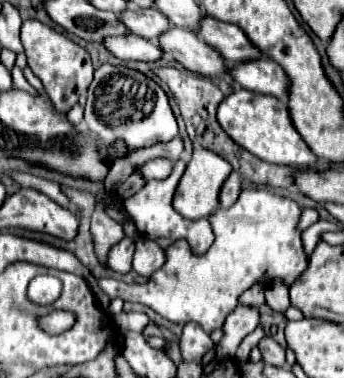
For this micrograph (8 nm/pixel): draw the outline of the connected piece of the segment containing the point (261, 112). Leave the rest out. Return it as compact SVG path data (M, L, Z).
M237 89L219 103L217 121L237 145L241 145L243 149L267 163L279 163L289 167L309 167L315 163L315 155L299 137L287 115L285 99L259 95L247 89Z

